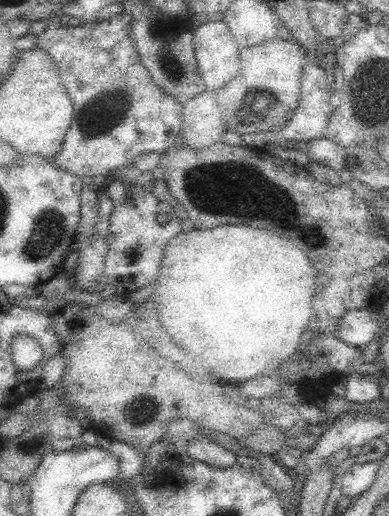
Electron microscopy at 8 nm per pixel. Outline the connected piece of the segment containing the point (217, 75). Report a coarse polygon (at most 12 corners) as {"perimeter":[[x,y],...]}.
{"perimeter":[[223,20],[193,33],[209,90],[239,72],[239,46]]}

